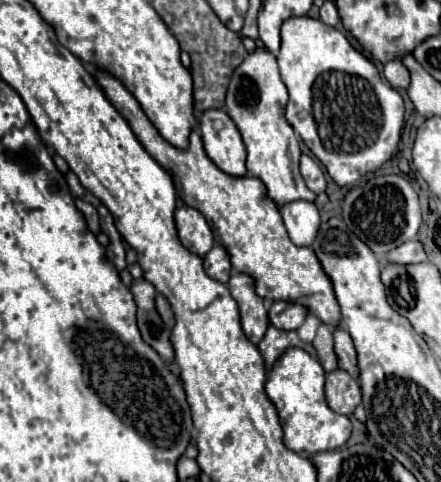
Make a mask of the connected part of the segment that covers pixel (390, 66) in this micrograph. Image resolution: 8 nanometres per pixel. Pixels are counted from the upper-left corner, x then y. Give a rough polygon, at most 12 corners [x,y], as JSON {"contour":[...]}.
{"contour":[[399,59],[385,63],[385,77],[395,89],[409,87],[409,71]]}

